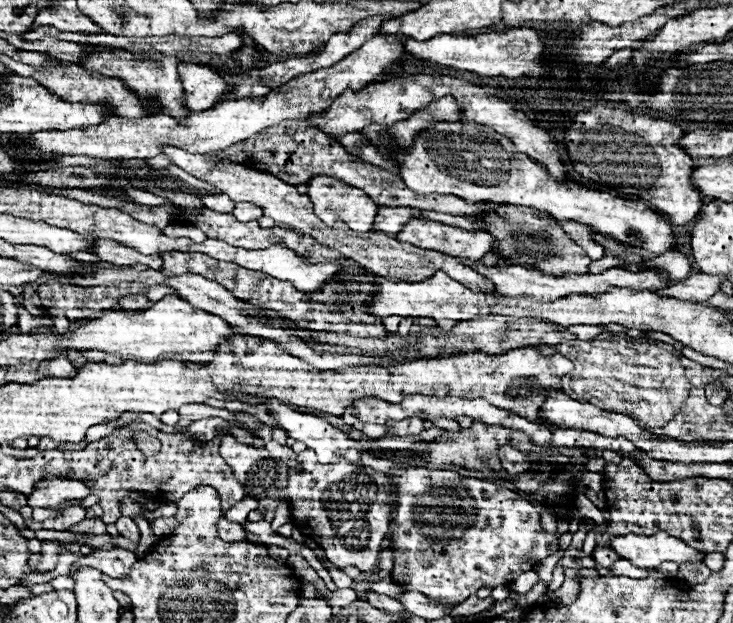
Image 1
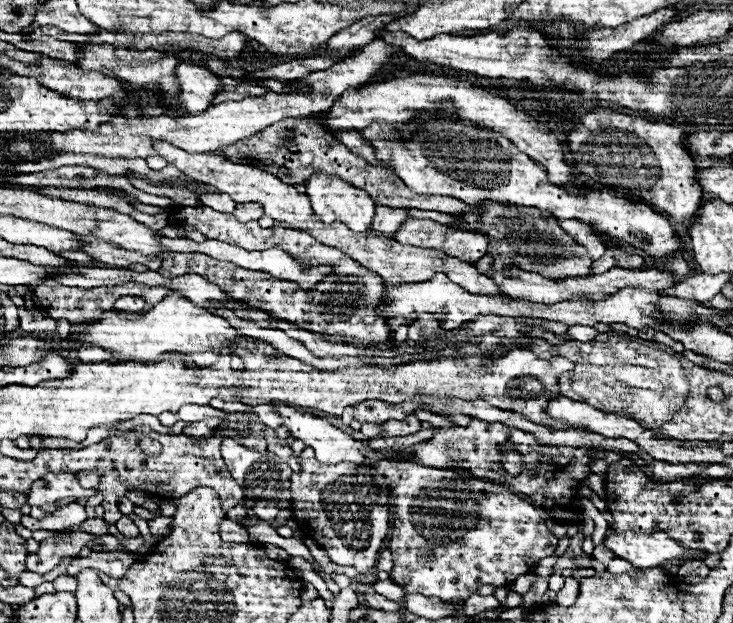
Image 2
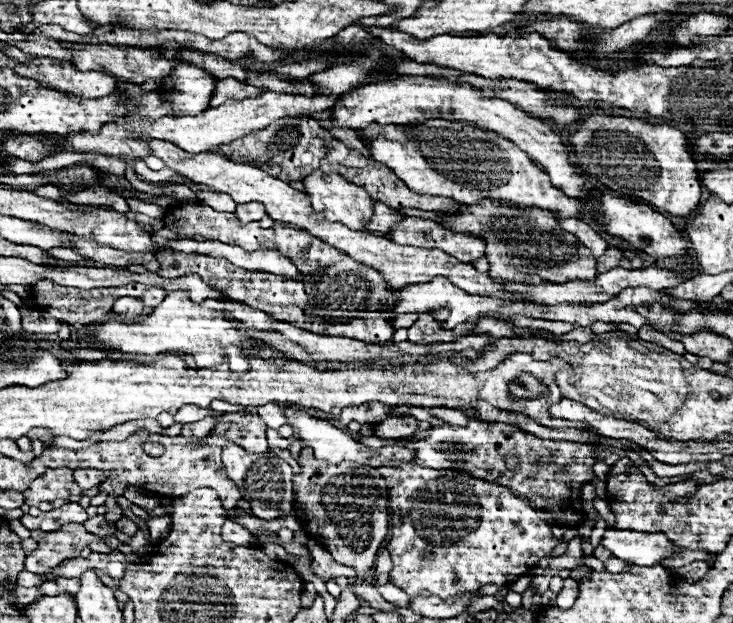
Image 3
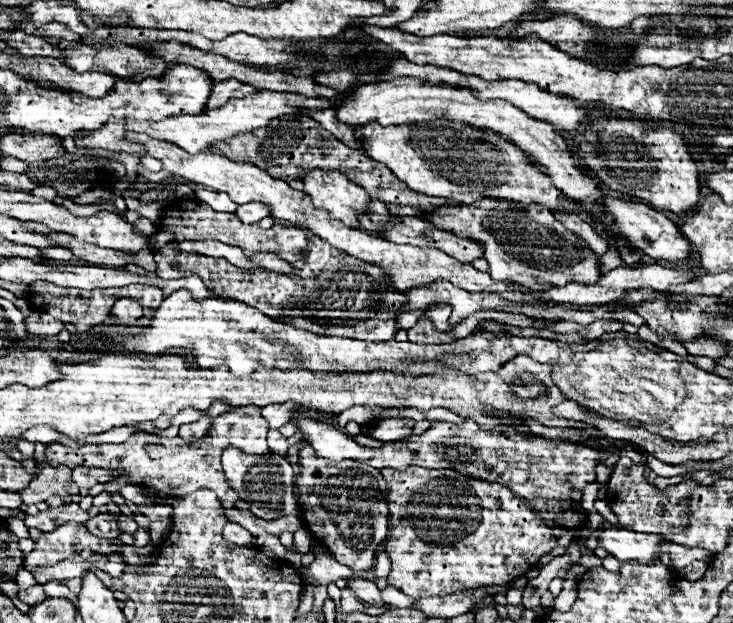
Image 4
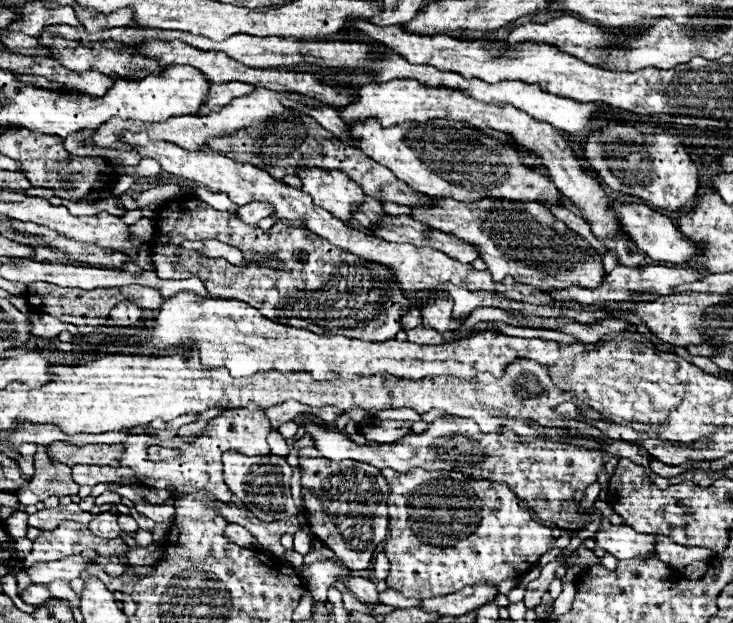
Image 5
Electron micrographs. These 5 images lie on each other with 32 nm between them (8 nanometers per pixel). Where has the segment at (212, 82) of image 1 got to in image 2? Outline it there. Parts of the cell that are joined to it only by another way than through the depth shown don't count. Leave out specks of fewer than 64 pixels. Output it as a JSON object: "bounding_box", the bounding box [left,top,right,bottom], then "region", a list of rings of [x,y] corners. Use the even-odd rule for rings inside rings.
{"bounding_box":[176,64,220,114],"region":[[[178,64],[176,66],[176,80],[180,84],[180,94],[176,100],[176,110],[180,114],[196,114],[204,112],[204,108],[212,106],[212,96],[220,88],[220,78],[204,72],[204,68],[196,68],[196,64]]]}

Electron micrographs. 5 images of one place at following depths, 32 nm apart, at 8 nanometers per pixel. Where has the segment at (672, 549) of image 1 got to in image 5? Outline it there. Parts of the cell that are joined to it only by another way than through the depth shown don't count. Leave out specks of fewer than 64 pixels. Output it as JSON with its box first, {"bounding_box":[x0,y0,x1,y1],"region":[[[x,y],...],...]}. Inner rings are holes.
{"bounding_box":[302,418,654,560],"region":[[[436,418],[422,434],[408,434],[392,444],[382,446],[360,446],[350,442],[344,434],[328,430],[320,424],[302,424],[312,434],[314,446],[328,460],[358,460],[376,466],[378,470],[392,468],[396,472],[410,472],[412,468],[424,470],[454,470],[466,476],[500,480],[528,504],[538,520],[554,522],[562,530],[588,530],[594,516],[598,516],[598,530],[594,534],[596,546],[616,556],[618,560],[630,560],[638,556],[650,556],[654,552],[654,534],[634,532],[630,526],[612,526],[600,510],[582,508],[584,492],[590,484],[598,482],[598,474],[604,468],[604,454],[592,452],[580,446],[564,442],[536,440],[522,444],[510,428],[498,428],[496,432],[484,434],[472,420]]]}

